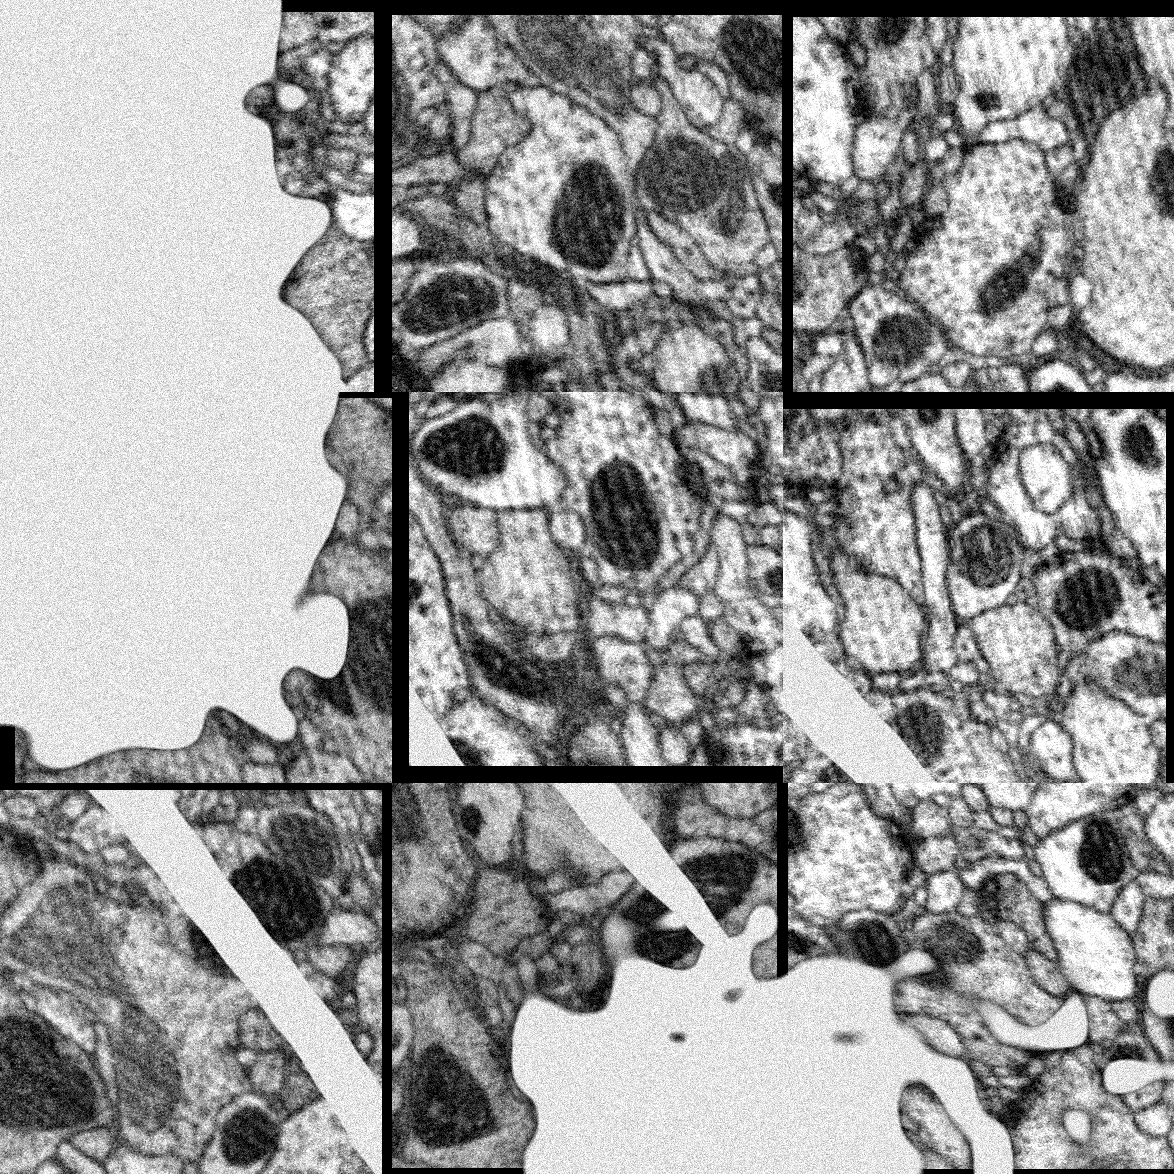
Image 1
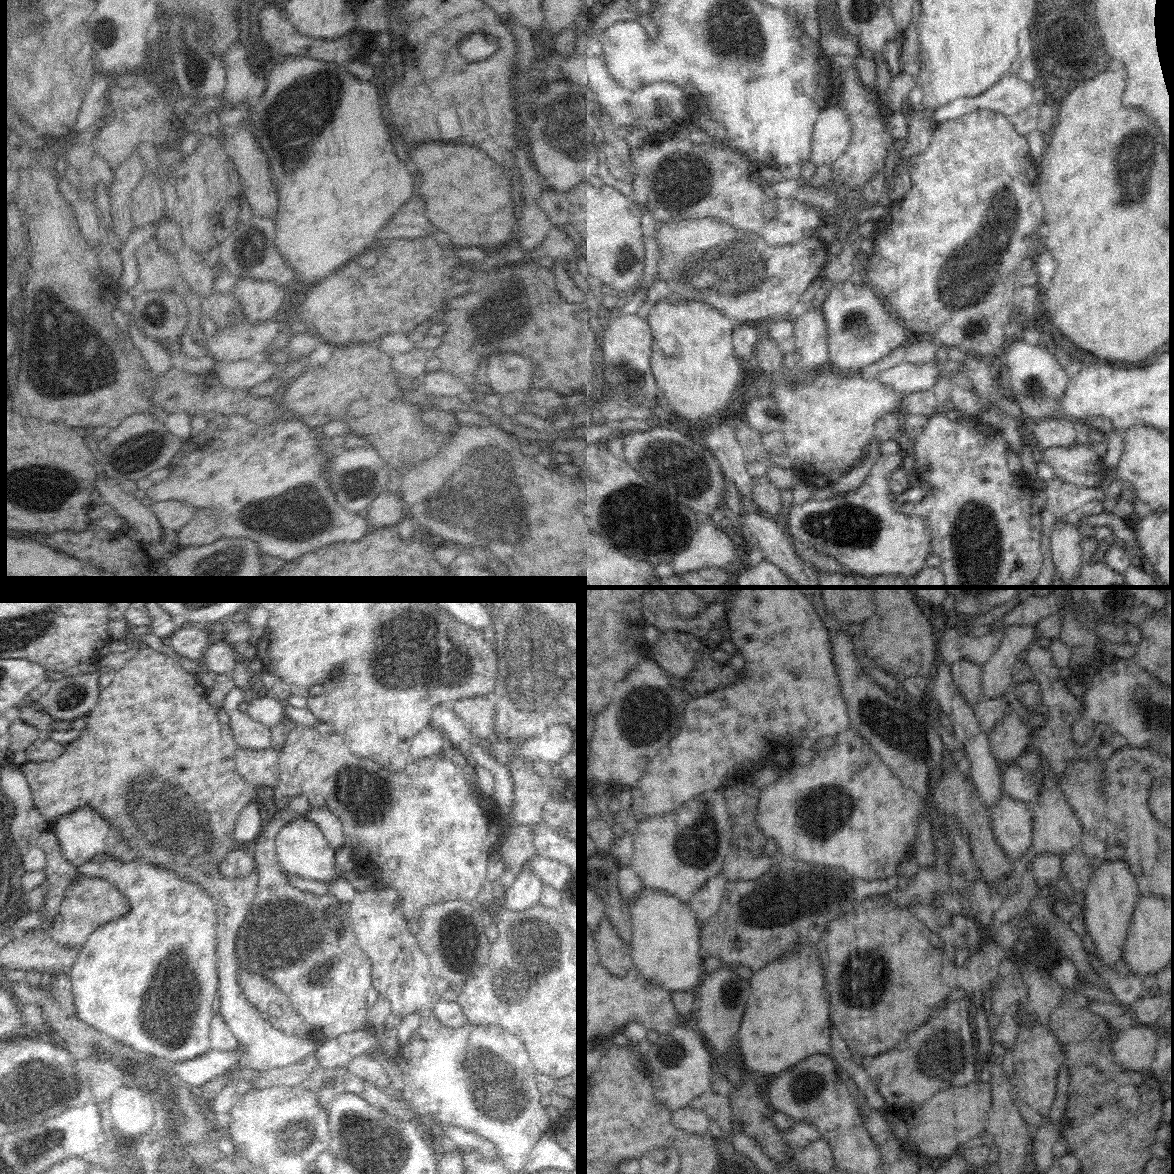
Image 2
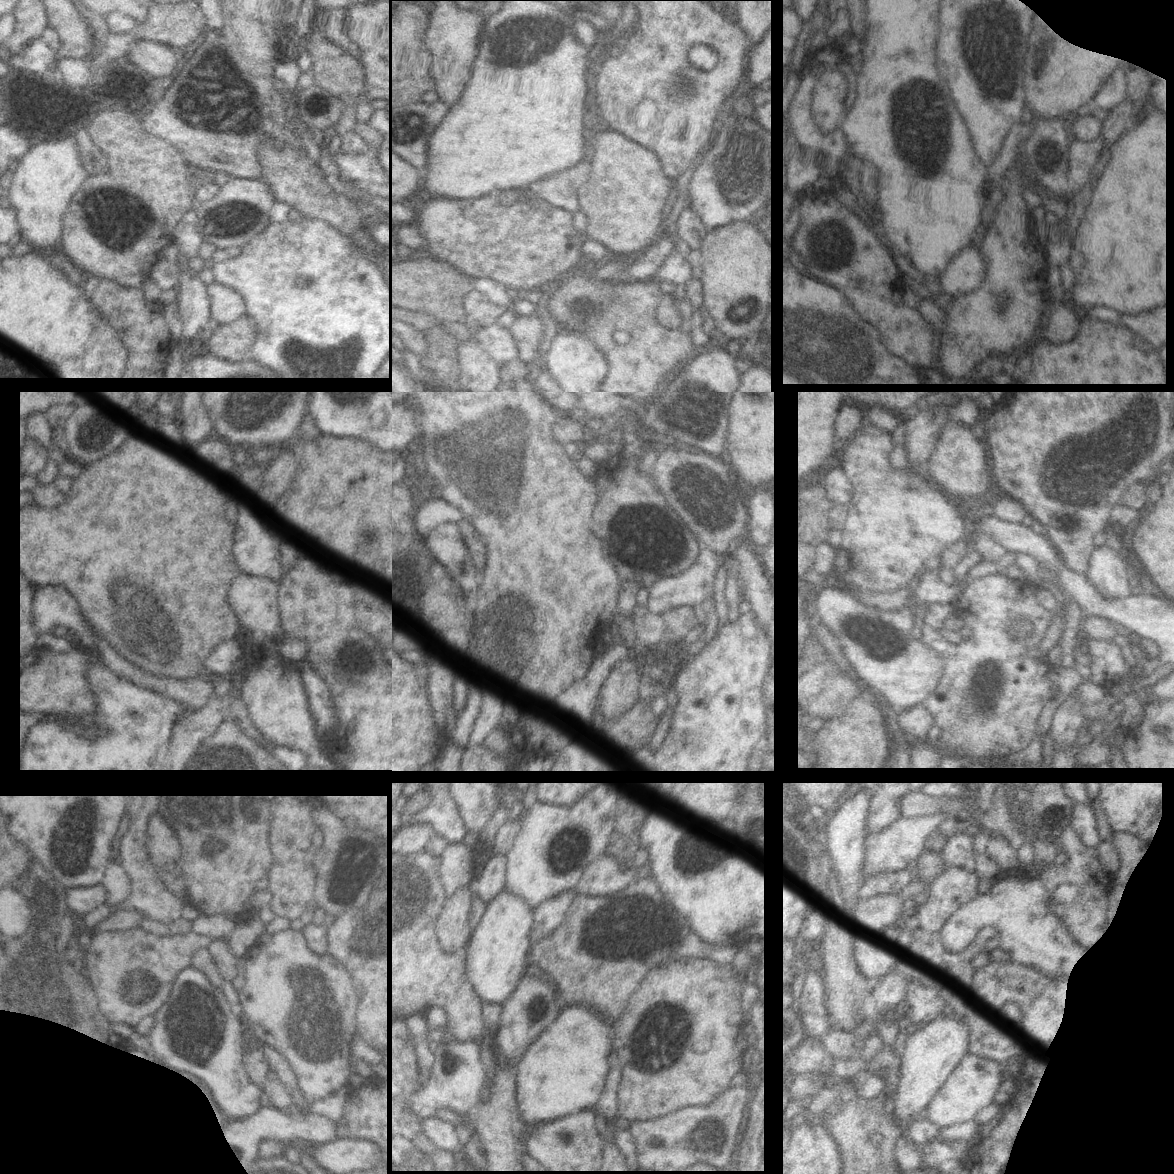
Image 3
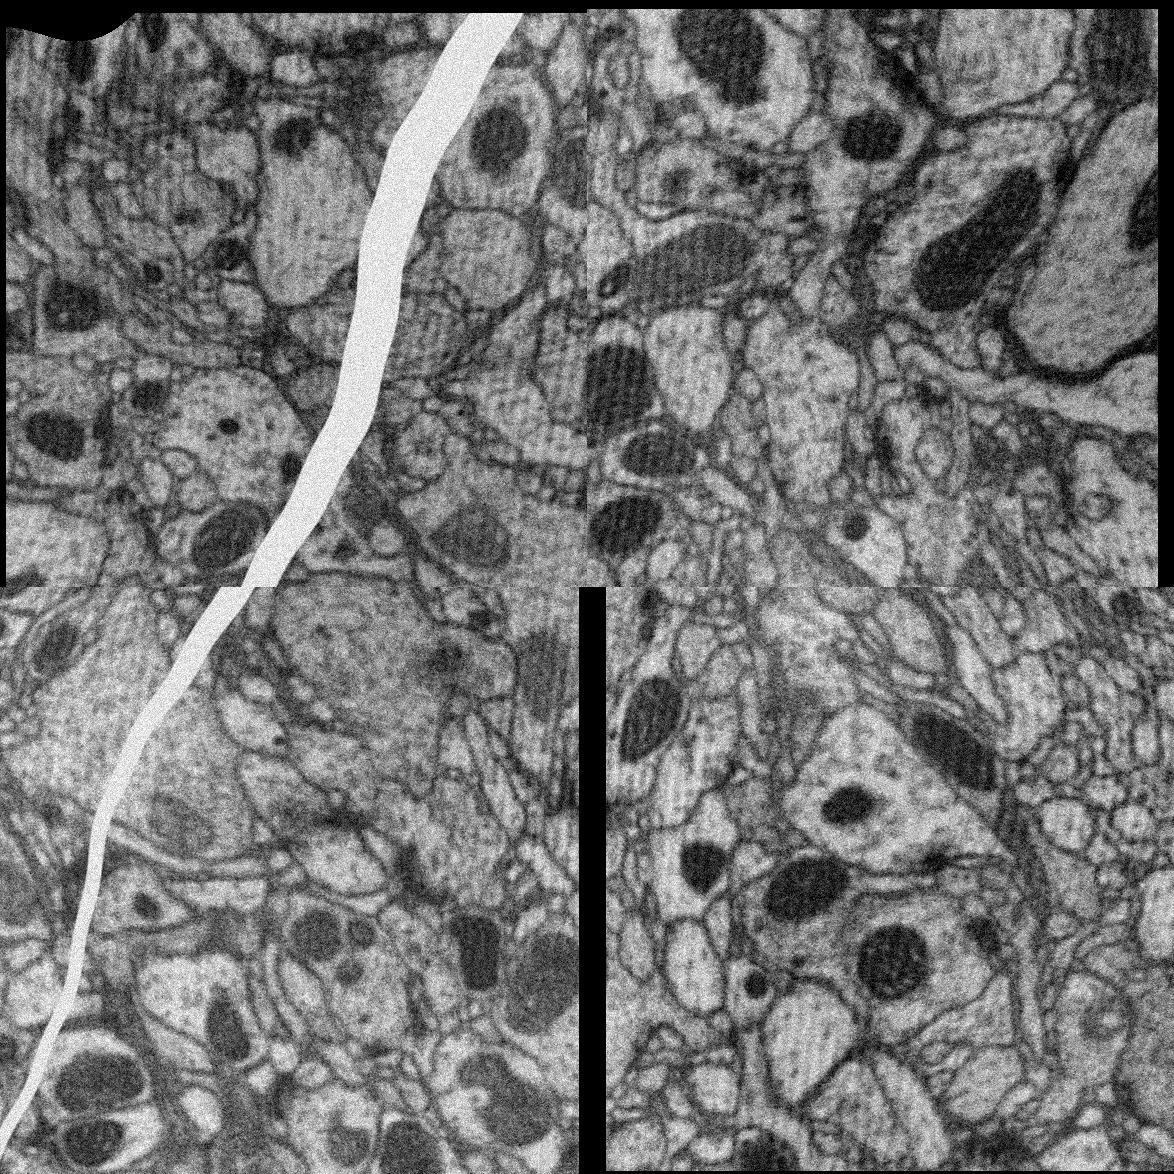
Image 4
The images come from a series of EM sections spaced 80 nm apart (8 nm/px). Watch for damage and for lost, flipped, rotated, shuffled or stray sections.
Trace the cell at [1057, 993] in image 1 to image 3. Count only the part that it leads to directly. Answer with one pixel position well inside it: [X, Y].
[453, 933]

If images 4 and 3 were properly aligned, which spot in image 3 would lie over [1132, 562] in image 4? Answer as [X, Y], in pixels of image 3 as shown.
[1128, 791]

